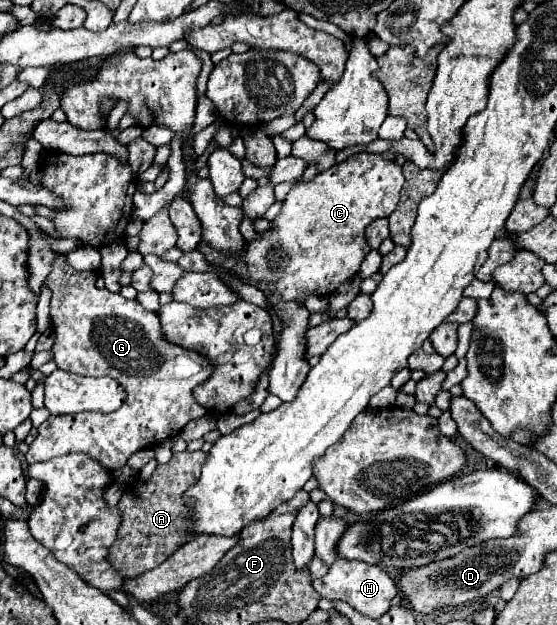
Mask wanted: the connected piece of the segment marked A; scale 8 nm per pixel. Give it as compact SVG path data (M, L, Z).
M204 451L174 453L168 463L156 467L150 481L142 483L140 479L132 479L128 483L118 503L122 511L122 527L118 529L114 547L110 547L110 563L116 567L116 571L120 571L124 579L142 575L144 571L158 567L190 539L190 535L186 533L188 507L182 505L182 493L198 479L204 461Z

